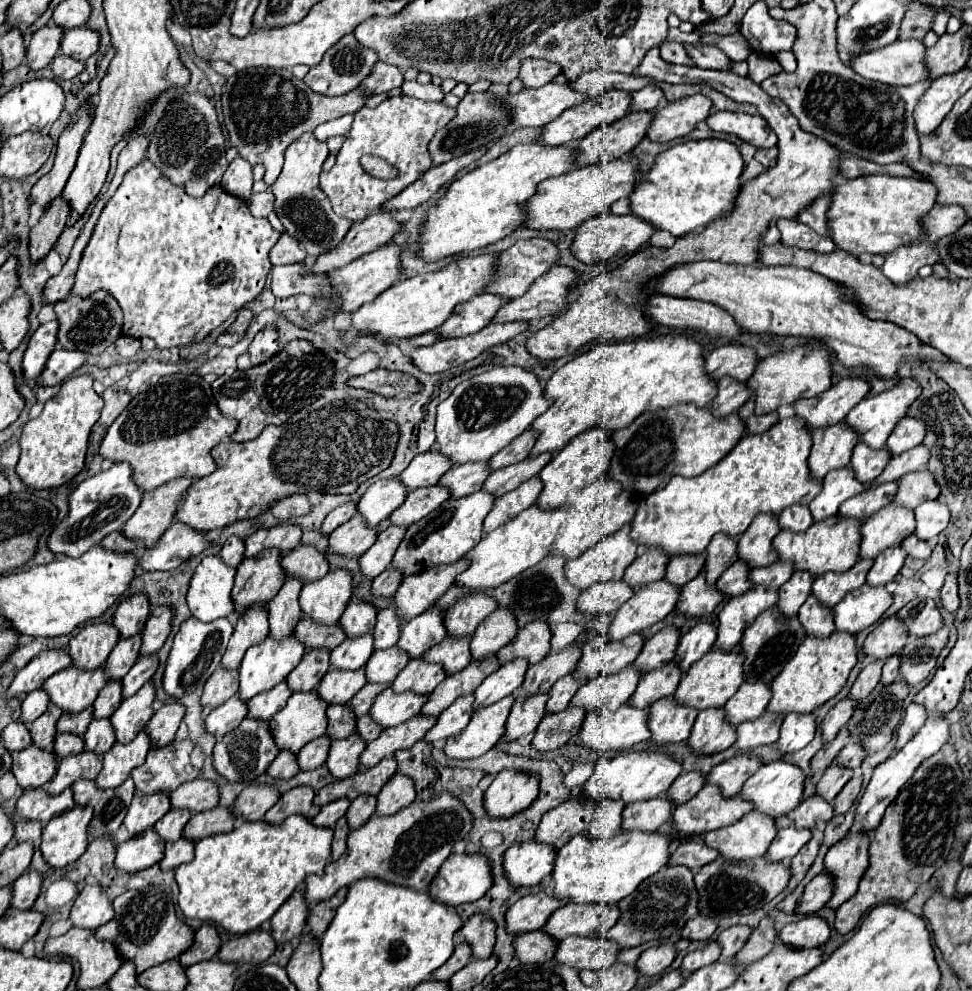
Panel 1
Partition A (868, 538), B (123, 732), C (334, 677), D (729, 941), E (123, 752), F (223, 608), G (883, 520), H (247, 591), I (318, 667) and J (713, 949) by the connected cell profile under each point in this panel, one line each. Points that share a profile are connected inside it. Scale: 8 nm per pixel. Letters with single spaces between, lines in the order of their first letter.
A G
B
C
D
E
F
H
I
J

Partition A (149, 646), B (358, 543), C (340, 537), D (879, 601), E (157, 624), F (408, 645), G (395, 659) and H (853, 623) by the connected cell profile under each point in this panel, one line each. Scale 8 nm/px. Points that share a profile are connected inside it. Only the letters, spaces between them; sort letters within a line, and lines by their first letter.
A E
B C
D H
F
G

